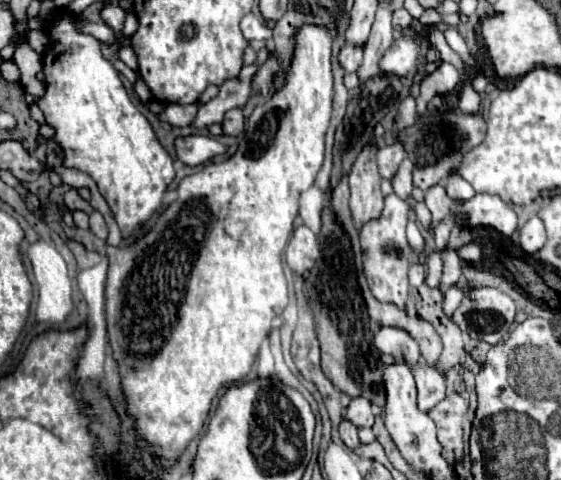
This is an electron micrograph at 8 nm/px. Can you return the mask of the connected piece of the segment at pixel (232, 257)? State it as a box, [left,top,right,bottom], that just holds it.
[106,24,338,464]

